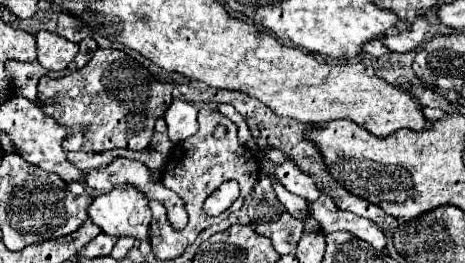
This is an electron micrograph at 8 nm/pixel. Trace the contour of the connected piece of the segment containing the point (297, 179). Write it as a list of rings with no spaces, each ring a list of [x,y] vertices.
[[[257,156],[257,158],[261,162],[261,170],[265,174],[269,174],[269,176],[277,176],[281,180],[281,184],[289,192],[293,192],[297,196],[303,196],[307,202],[319,198],[321,192],[319,192],[317,184],[315,184],[315,180],[311,180],[311,176],[307,176],[299,168],[295,168],[295,164],[291,160],[285,160],[281,166],[275,166],[275,164],[267,162],[267,160],[263,160],[261,156]]]

